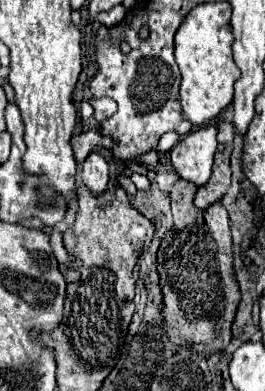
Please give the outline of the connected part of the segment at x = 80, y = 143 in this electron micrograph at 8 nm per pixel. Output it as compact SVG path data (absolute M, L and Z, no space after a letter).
M81 132L81 134L75 134L71 138L71 144L73 144L73 152L75 152L75 160L77 160L77 166L83 164L83 160L87 158L87 154L99 146L105 146L109 148L111 146L111 140L101 136L99 132Z

